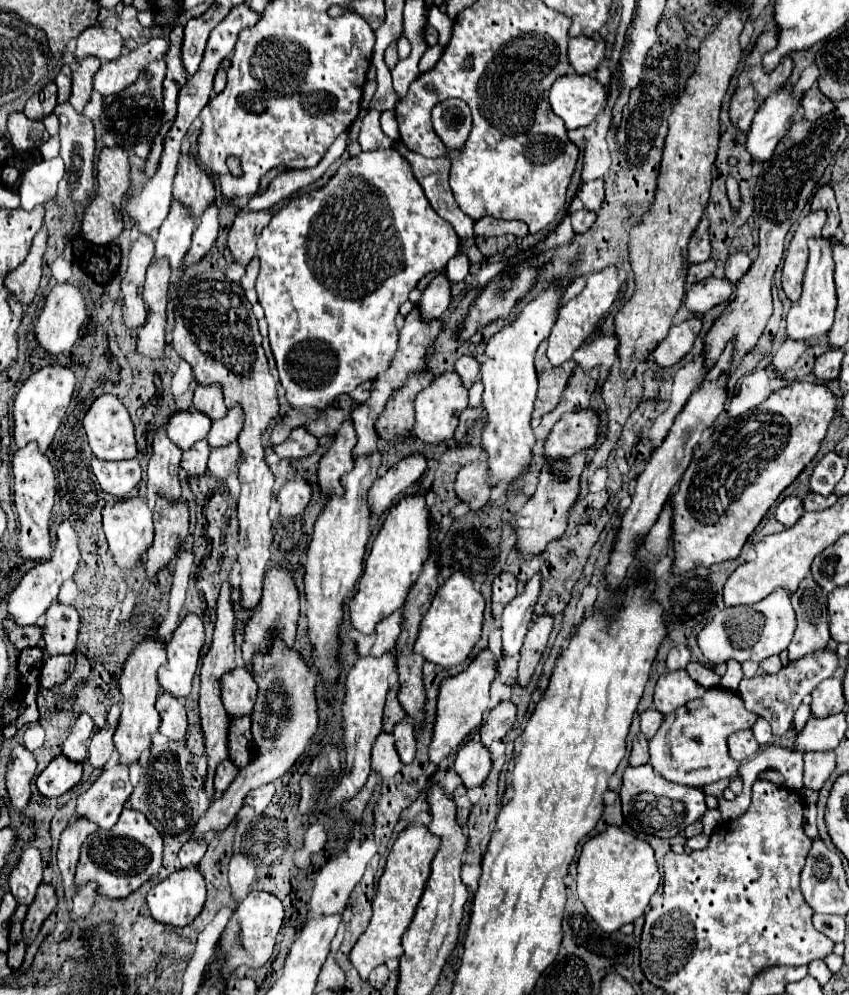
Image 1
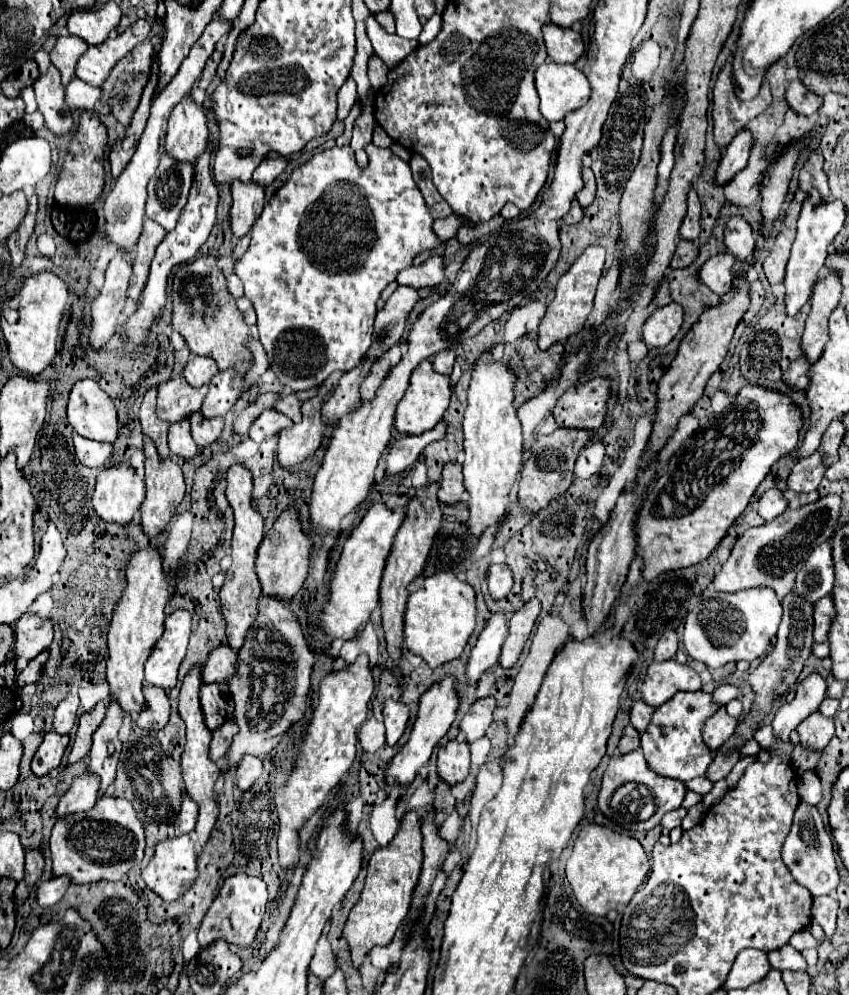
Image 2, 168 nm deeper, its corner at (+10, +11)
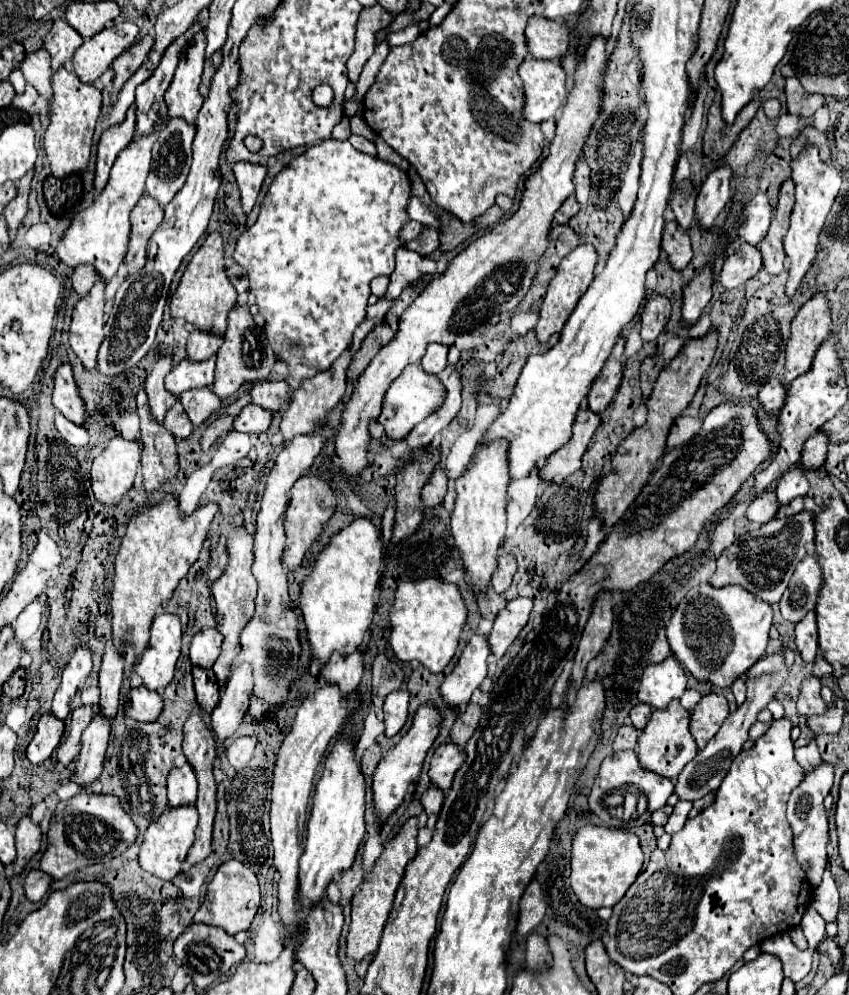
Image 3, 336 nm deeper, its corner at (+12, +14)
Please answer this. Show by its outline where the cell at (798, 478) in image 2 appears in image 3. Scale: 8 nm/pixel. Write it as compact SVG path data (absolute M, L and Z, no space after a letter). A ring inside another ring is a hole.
M797 464L787 474L783 474L783 478L779 478L775 494L781 504L789 504L793 498L805 496L807 490L809 490L809 480L805 476L803 466Z

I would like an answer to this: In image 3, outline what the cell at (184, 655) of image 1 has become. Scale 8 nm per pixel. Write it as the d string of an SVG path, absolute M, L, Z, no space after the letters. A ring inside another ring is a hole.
M159 614L151 626L149 648L135 666L135 672L143 678L149 690L163 690L175 670L175 662L181 654L181 622L175 614Z

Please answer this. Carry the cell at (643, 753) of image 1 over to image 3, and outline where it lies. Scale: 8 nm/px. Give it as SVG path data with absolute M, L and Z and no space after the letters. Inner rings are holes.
M631 724L621 726L619 732L617 732L617 738L613 742L613 750L629 750L629 748L635 748L637 746L637 736L639 736L639 732Z

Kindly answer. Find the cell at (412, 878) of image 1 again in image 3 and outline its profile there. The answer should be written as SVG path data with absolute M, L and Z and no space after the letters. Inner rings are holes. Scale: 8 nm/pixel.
M409 818L397 836L385 844L383 854L375 862L373 870L365 874L359 892L355 892L351 902L351 926L347 934L347 958L363 960L367 954L373 954L379 946L379 936L387 924L387 916L391 912L391 904L395 902L395 892L405 876L407 864L417 856L417 818Z

